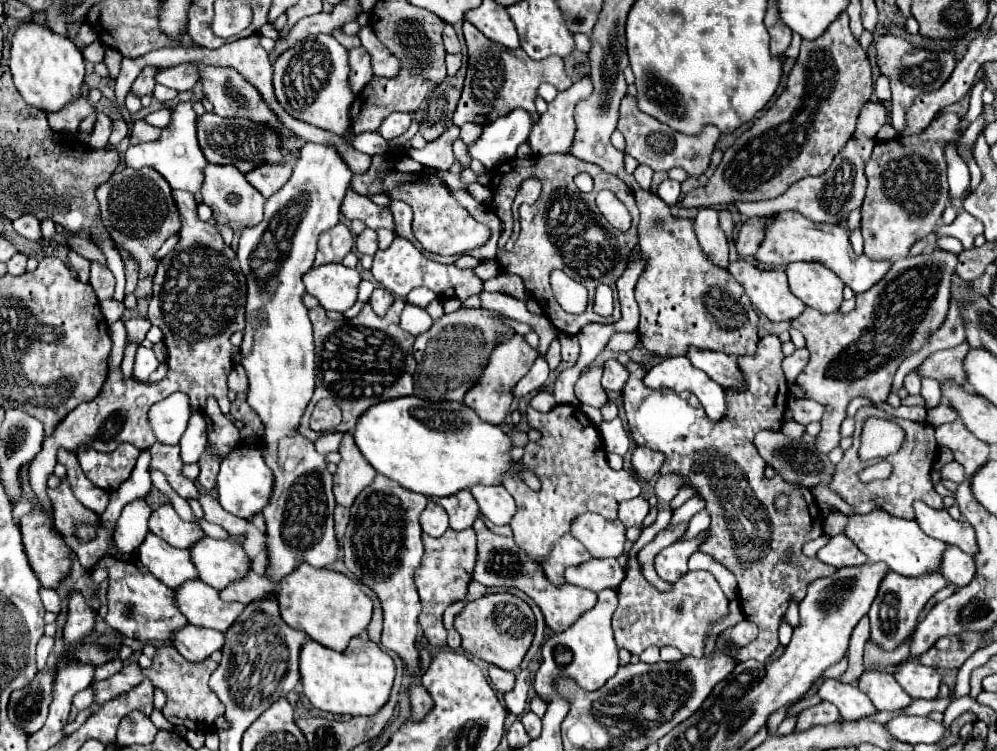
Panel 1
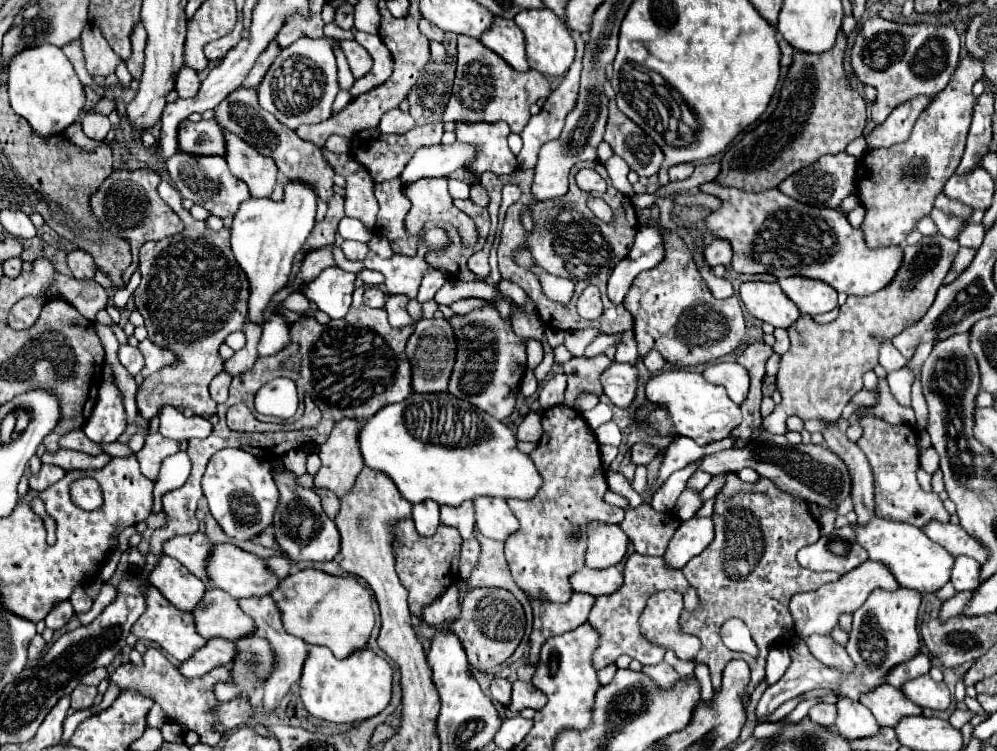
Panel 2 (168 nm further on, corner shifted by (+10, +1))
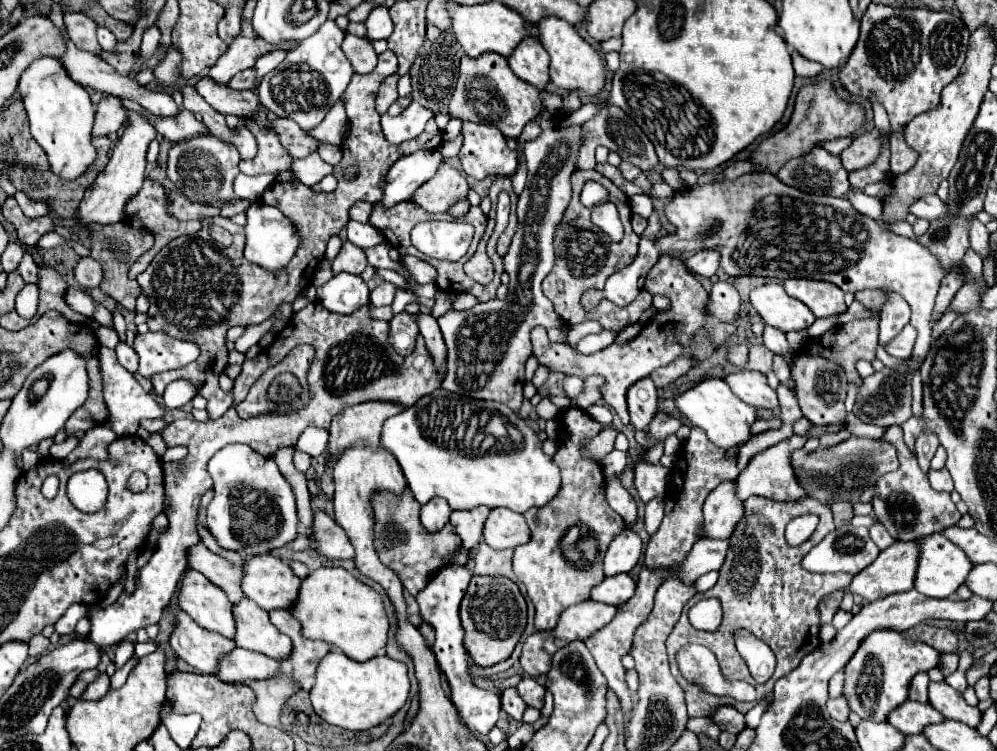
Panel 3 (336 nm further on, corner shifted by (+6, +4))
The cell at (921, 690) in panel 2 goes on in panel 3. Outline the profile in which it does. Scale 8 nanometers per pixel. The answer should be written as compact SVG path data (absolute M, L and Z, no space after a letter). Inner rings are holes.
M930 683L928 685L928 701L934 709L938 709L946 719L962 721L970 727L976 727L980 723L980 711L978 707L970 707L962 693L952 689L948 683Z

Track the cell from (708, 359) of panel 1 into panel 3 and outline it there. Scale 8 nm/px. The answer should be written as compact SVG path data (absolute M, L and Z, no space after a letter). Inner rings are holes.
M740 369L736 373L730 373L724 377L724 381L730 385L730 389L748 405L752 407L768 407L778 409L776 391L766 383L766 377L760 371L748 371Z

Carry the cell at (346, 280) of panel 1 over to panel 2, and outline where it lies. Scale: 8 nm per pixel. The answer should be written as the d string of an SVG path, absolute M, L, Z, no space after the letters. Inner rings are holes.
M332 266L326 268L314 282L304 286L304 294L330 318L344 318L352 304L354 282L354 274Z

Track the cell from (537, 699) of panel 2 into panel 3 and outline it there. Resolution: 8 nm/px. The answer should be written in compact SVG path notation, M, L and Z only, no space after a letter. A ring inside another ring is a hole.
M524 677L520 683L518 683L518 693L520 697L526 701L526 705L530 707L536 707L536 709L542 709L544 707L544 695L546 695L546 689L532 677Z

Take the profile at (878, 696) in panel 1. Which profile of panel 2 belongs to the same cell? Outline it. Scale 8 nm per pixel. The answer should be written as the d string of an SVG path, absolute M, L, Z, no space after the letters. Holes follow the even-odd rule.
M888 684L880 686L880 690L872 690L872 694L864 694L860 700L880 722L880 726L894 728L904 716L922 716L924 708L908 700L902 690L896 690Z

